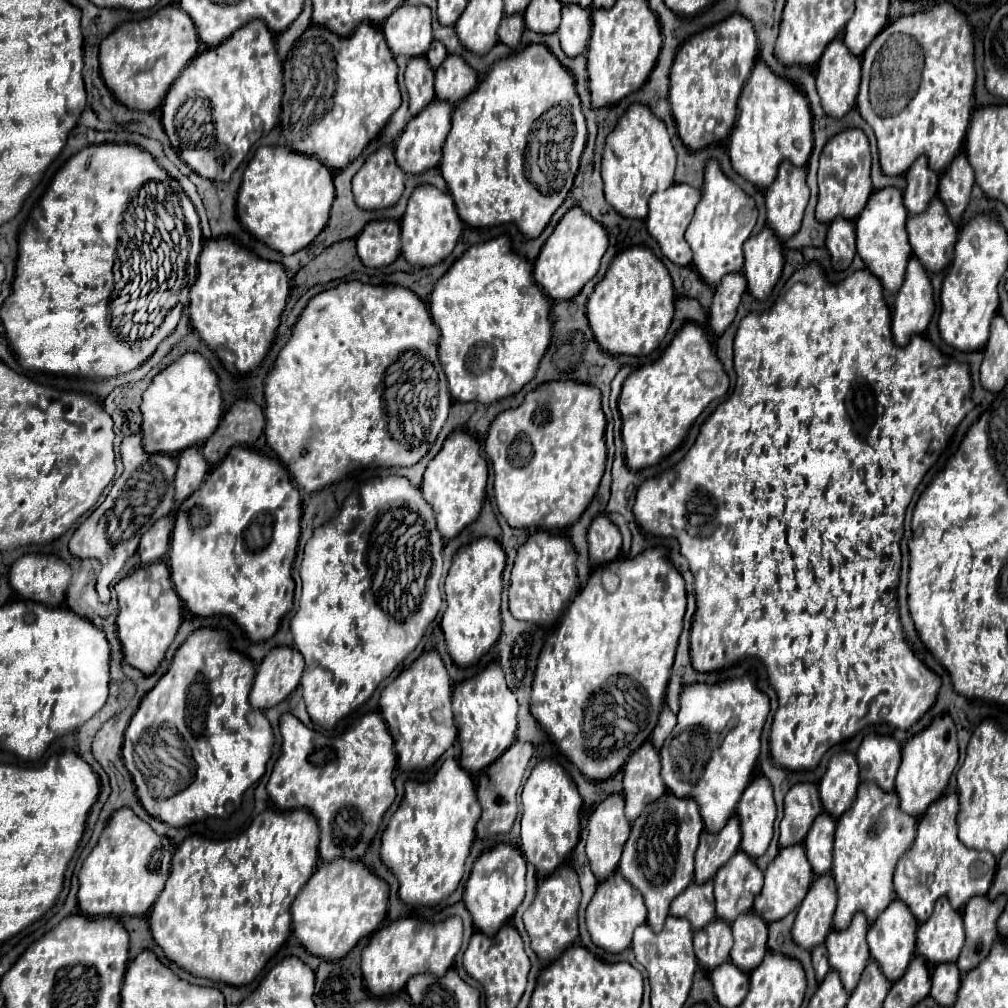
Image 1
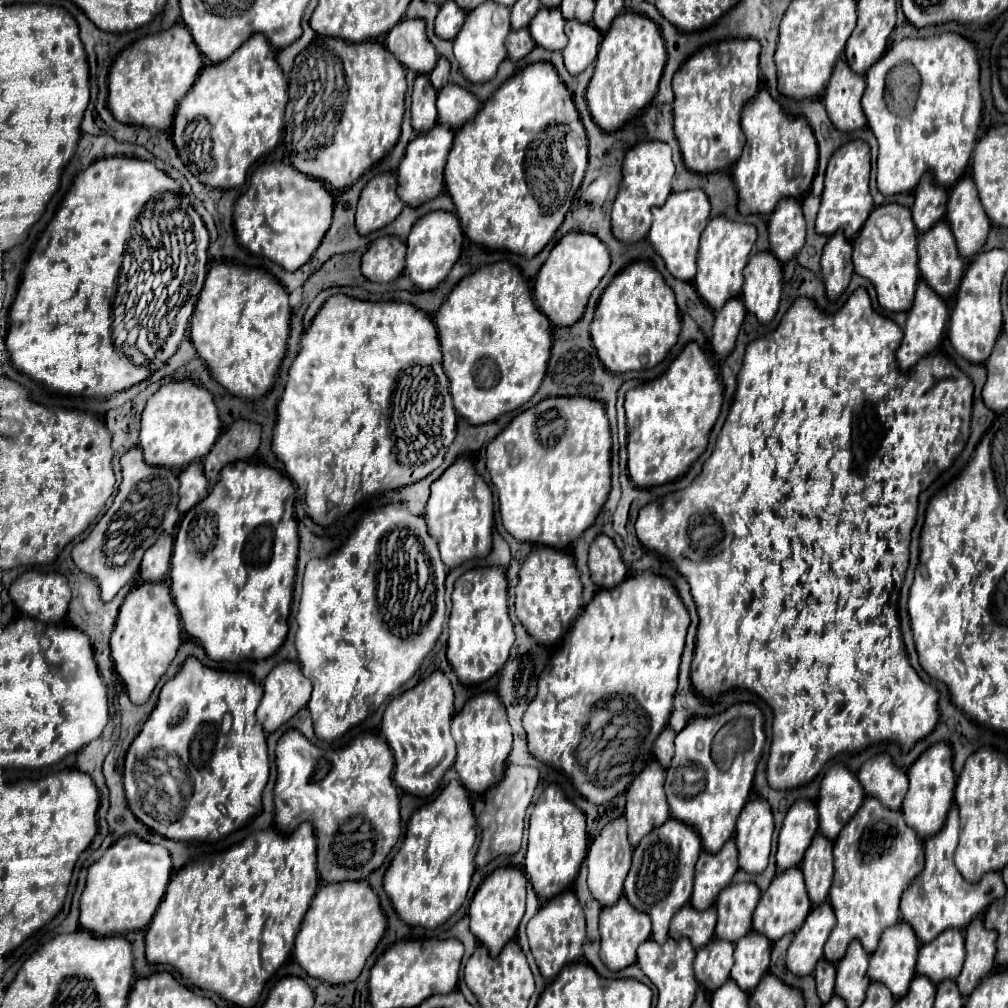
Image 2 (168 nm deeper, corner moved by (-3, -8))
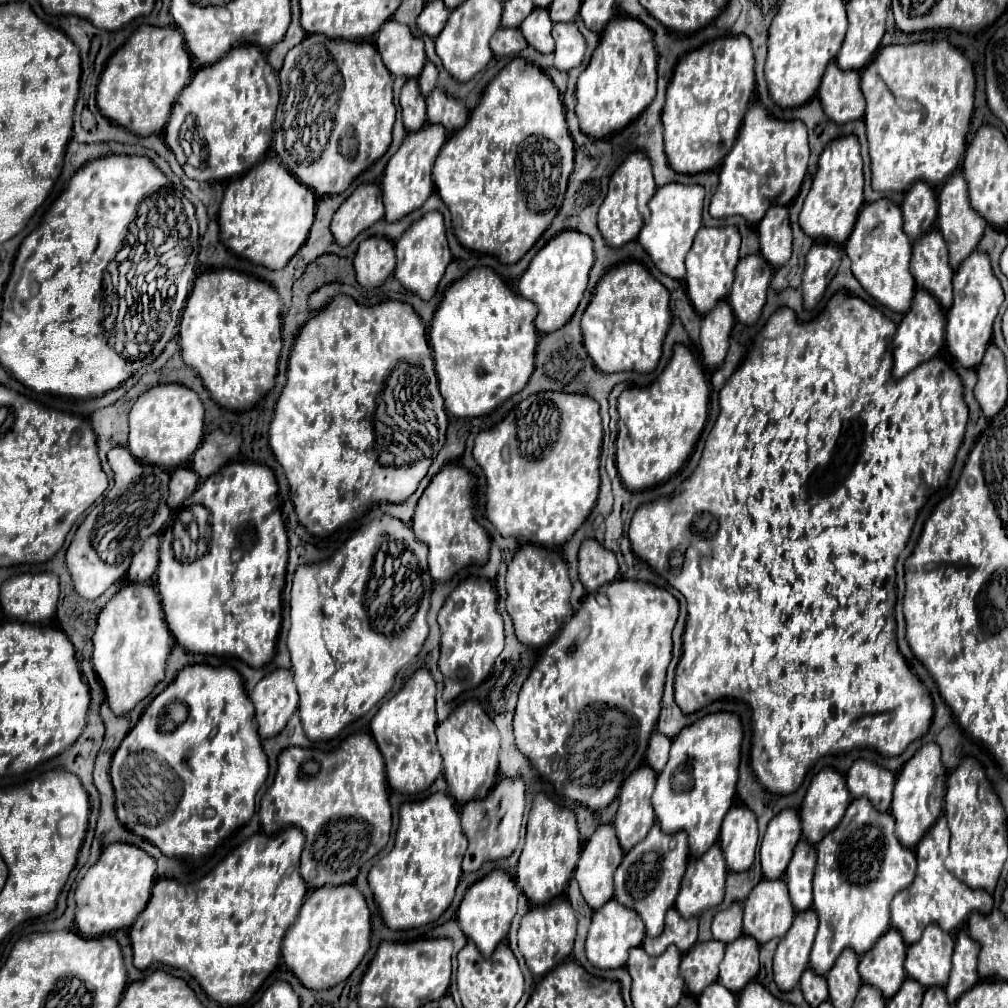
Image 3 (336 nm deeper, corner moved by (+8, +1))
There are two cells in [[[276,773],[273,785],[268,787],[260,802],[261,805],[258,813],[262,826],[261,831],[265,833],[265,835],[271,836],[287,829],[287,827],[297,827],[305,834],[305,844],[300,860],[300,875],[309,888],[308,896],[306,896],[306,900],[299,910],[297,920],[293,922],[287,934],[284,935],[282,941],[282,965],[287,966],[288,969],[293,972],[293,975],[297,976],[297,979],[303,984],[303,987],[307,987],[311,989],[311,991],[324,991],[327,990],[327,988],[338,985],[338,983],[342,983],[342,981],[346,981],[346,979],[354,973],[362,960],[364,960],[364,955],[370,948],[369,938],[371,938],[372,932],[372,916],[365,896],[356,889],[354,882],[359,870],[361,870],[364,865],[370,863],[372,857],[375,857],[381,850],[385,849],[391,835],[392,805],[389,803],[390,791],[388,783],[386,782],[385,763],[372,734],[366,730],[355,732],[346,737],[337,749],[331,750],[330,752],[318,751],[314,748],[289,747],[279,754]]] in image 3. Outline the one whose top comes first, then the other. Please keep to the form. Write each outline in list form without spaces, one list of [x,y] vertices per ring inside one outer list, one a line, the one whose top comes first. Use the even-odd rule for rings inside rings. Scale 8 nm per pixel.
[[[369,731],[355,732],[346,737],[337,749],[330,752],[314,748],[289,747],[278,756],[278,769],[273,785],[261,799],[259,818],[262,833],[275,835],[287,827],[297,827],[305,834],[300,860],[300,875],[309,890],[325,886],[354,884],[359,870],[385,849],[391,835],[390,791],[381,752]]]
[[[325,886],[309,890],[297,920],[282,941],[282,965],[297,976],[303,987],[324,991],[346,981],[369,951],[372,916],[365,896],[355,887]]]

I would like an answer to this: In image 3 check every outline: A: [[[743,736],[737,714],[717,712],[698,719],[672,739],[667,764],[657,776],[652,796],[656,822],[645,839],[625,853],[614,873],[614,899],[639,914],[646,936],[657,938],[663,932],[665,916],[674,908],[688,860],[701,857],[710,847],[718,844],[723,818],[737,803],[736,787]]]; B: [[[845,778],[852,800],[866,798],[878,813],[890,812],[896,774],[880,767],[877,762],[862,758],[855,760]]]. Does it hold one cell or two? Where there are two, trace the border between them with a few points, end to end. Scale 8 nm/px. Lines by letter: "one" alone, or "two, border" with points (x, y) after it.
A: two, border (656, 822), (662, 830), (668, 833), (678, 830), (685, 833), (690, 857)
B: one

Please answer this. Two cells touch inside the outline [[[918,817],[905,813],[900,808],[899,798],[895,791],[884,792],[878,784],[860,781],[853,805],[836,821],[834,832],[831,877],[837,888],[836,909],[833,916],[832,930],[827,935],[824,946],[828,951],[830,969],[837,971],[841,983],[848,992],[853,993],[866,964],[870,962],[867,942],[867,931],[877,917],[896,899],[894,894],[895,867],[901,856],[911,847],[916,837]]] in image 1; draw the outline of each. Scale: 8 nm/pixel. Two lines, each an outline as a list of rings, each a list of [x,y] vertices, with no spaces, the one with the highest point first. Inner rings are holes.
[[[860,781],[853,805],[836,821],[831,877],[837,888],[836,909],[832,929],[846,930],[856,912],[864,914],[872,925],[877,917],[896,899],[895,867],[916,837],[918,817],[900,808],[895,791],[884,792],[878,784]]]
[[[856,912],[846,930],[832,929],[824,943],[828,951],[829,967],[837,971],[848,995],[853,993],[866,964],[870,962],[866,939],[869,927],[864,914]]]

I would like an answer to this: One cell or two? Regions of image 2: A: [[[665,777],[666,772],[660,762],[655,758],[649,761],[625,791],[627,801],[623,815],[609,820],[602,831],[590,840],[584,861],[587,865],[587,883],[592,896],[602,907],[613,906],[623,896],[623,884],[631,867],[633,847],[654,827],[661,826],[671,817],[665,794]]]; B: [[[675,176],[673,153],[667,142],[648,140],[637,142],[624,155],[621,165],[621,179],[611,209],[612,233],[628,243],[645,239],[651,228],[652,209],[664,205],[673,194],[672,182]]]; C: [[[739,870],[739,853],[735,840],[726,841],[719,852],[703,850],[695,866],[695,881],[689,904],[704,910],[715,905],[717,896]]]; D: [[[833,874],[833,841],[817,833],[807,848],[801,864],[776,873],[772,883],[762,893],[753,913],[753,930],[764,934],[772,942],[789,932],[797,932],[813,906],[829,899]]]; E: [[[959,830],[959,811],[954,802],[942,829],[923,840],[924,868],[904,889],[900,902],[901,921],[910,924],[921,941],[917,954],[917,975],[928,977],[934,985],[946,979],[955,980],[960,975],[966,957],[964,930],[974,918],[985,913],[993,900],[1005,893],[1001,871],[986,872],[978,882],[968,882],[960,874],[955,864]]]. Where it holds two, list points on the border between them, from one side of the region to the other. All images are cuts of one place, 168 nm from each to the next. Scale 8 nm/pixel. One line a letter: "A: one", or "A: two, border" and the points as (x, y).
A: two, border (623, 814), (626, 820), (626, 836), (633, 846)
B: one
C: one
D: two, border (799, 866), (803, 874), (807, 895), (813, 905)
E: two, border (963, 930), (948, 927), (927, 942), (921, 943)

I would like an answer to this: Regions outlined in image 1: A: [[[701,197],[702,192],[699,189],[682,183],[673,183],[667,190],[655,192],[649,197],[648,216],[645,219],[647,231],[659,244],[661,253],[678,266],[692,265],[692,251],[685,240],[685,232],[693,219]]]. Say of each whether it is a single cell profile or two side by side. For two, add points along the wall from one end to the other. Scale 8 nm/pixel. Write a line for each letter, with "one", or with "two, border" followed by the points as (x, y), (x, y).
A: one

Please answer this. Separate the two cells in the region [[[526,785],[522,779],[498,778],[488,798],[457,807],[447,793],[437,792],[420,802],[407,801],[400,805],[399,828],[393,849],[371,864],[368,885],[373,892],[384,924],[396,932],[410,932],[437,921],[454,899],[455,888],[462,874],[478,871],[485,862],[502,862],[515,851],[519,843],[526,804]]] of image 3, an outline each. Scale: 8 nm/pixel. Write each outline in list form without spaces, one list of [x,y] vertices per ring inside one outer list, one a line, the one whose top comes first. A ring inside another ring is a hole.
[[[498,778],[488,798],[460,806],[460,824],[467,844],[462,859],[462,874],[478,871],[485,862],[502,862],[515,851],[519,843],[526,804],[526,785],[522,779]]]
[[[437,792],[420,802],[407,801],[400,805],[399,828],[393,849],[371,864],[368,885],[373,892],[384,924],[396,932],[410,932],[437,921],[454,899],[455,888],[462,876],[462,859],[467,840],[462,834],[460,808],[447,793]]]

